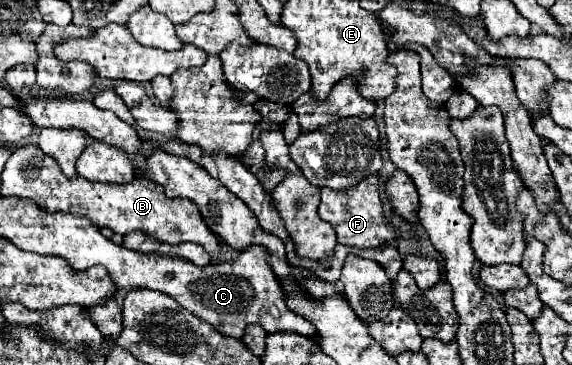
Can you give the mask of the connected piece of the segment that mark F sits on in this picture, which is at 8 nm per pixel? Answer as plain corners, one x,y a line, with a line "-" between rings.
368,175
354,187
334,191
334,189
320,189
322,201
318,205
320,219
328,221
336,229
338,243
366,249
366,247
382,247
384,243
398,239
398,229
386,219
382,203
380,203
380,177

